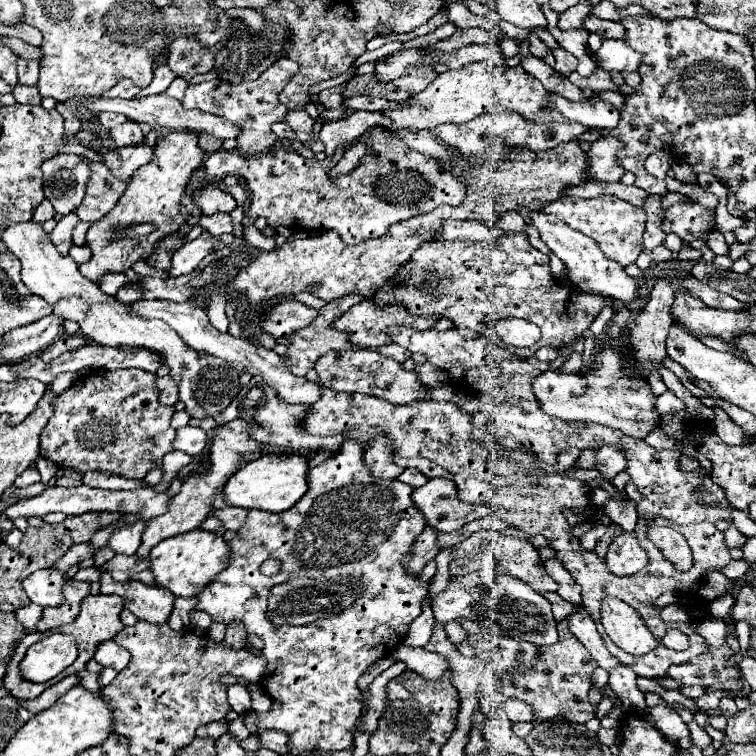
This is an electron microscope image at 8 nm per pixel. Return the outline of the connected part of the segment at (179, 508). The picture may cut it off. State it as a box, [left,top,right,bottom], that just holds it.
[138,419,264,557]

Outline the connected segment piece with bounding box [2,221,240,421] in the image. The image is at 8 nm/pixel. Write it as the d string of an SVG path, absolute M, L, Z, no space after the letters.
M10 223L4 227L2 237L6 247L22 261L24 285L46 299L56 315L76 321L86 339L110 347L148 347L148 351L156 351L170 369L172 379L178 381L178 399L186 405L186 413L192 419L202 421L214 417L236 399L240 393L240 373L236 367L226 363L226 359L194 351L164 321L136 319L128 305L118 303L112 295L104 295L96 283L84 279L76 261L70 255L60 255L60 251L56 251L56 245L40 223Z

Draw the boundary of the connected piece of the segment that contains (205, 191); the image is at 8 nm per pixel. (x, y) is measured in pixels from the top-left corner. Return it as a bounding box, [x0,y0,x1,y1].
[192,187,236,215]

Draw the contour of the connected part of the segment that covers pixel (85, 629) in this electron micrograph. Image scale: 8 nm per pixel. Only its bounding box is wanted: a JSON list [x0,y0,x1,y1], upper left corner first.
[52,595,124,679]

